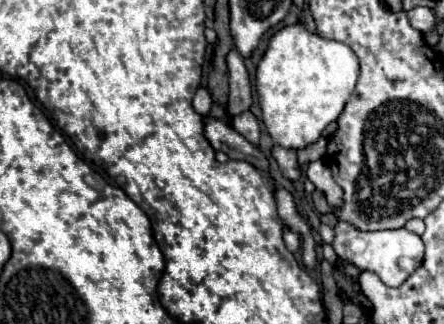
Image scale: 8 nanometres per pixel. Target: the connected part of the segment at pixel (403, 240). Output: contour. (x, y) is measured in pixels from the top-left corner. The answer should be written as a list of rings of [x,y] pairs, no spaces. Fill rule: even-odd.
[[[338,220],[334,227],[335,240],[333,248],[337,256],[359,270],[375,272],[387,286],[401,286],[423,262],[423,242],[417,234],[407,232],[405,228],[399,230],[377,230],[377,232],[361,232],[353,224]]]

